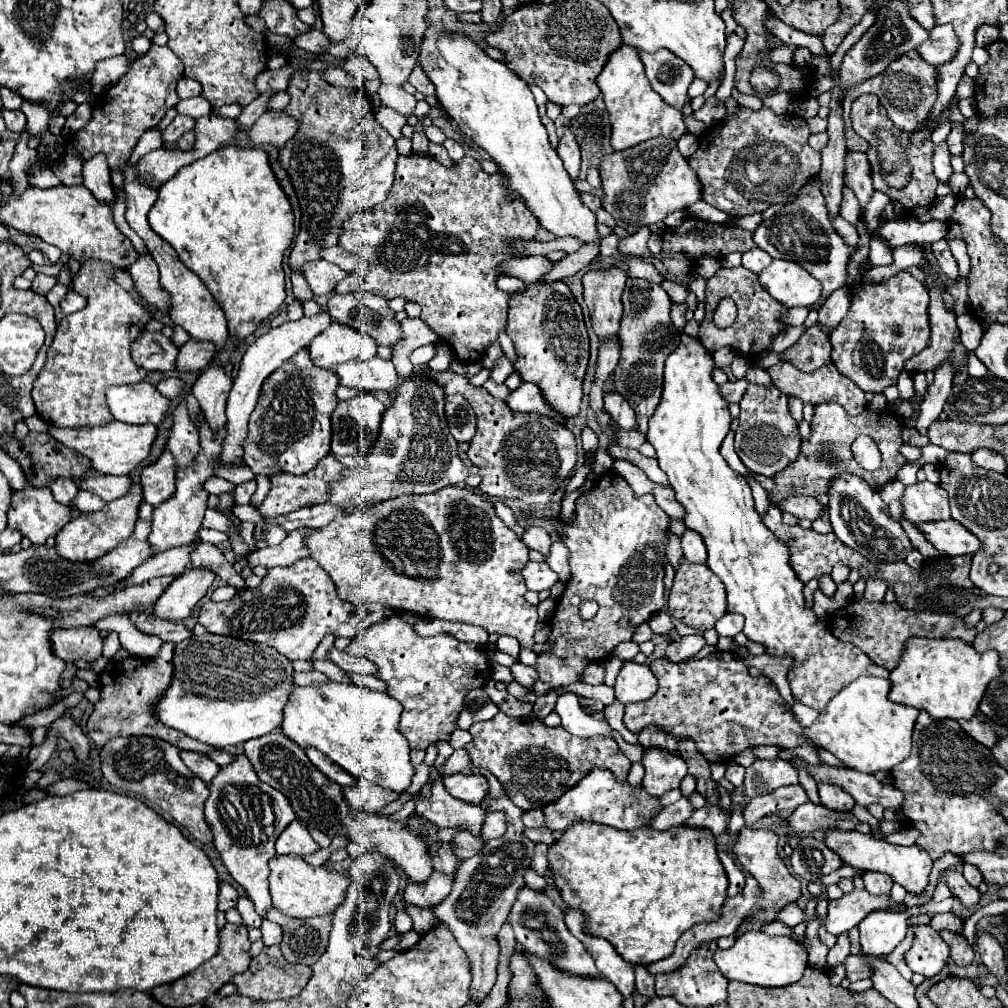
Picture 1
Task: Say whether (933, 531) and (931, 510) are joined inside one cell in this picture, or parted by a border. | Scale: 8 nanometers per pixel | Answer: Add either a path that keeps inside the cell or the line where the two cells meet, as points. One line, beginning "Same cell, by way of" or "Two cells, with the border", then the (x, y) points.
Two cells, with the border (915, 524), (934, 521), (947, 521), (952, 519)

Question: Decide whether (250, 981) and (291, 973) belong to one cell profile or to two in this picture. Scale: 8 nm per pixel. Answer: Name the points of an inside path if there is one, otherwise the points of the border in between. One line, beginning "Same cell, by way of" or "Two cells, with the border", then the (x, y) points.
Same cell, by way of (270, 975)

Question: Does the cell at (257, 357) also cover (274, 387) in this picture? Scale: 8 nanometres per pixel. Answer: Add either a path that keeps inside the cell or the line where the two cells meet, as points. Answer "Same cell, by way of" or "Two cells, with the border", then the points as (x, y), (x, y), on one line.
Two cells, with the border (250, 419), (253, 410), (257, 407), (265, 380), (275, 370), (281, 368), (289, 358), (293, 358), (293, 356), (297, 355), (297, 352), (300, 352)

